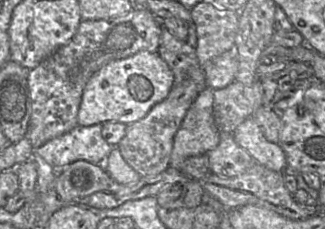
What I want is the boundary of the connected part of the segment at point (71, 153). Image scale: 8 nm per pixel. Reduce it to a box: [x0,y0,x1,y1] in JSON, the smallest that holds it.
[33,124,112,169]

